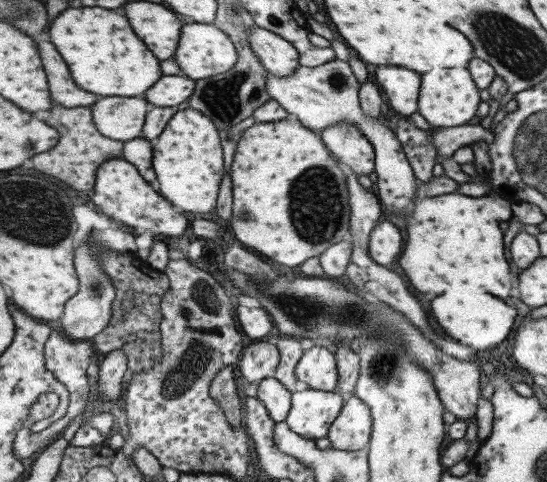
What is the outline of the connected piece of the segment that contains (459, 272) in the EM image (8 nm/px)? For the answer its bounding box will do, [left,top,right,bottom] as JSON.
[400,193,514,297]

